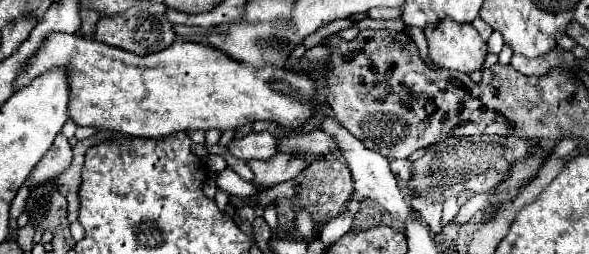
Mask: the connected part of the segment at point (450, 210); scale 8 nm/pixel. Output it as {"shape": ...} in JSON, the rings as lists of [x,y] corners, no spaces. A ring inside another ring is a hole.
{"shape":[[[447,198],[447,202],[443,204],[443,216],[441,216],[441,226],[449,224],[449,222],[453,220],[453,216],[457,214],[457,210],[459,210],[459,204],[457,204],[457,200],[455,200],[455,198]]]}

